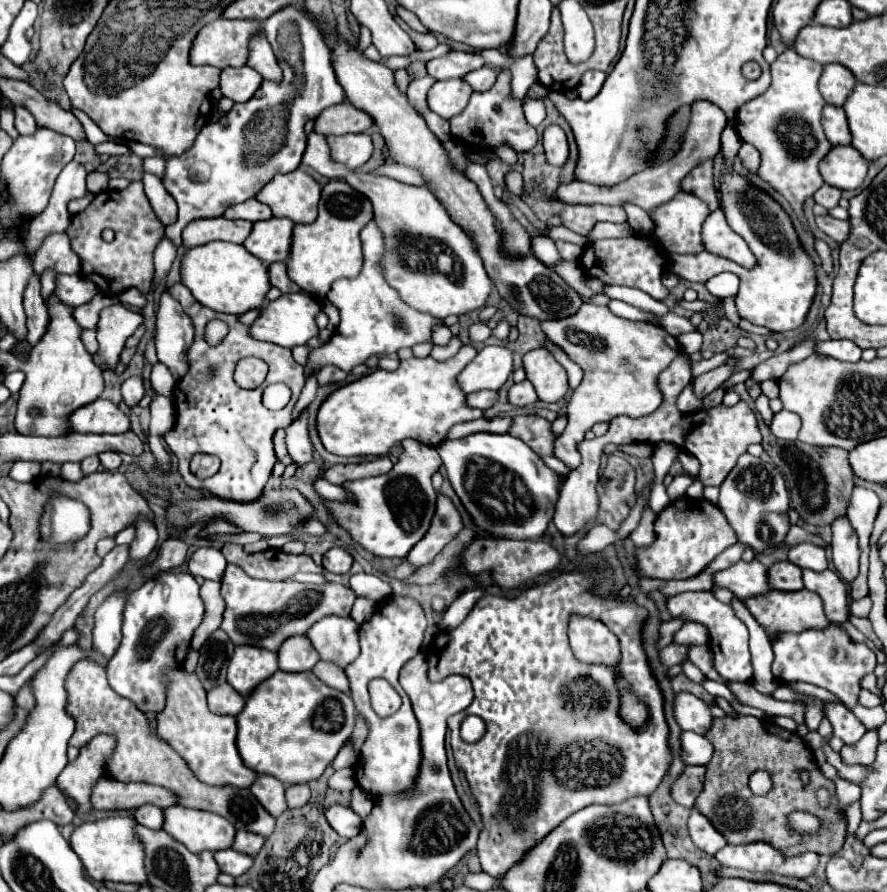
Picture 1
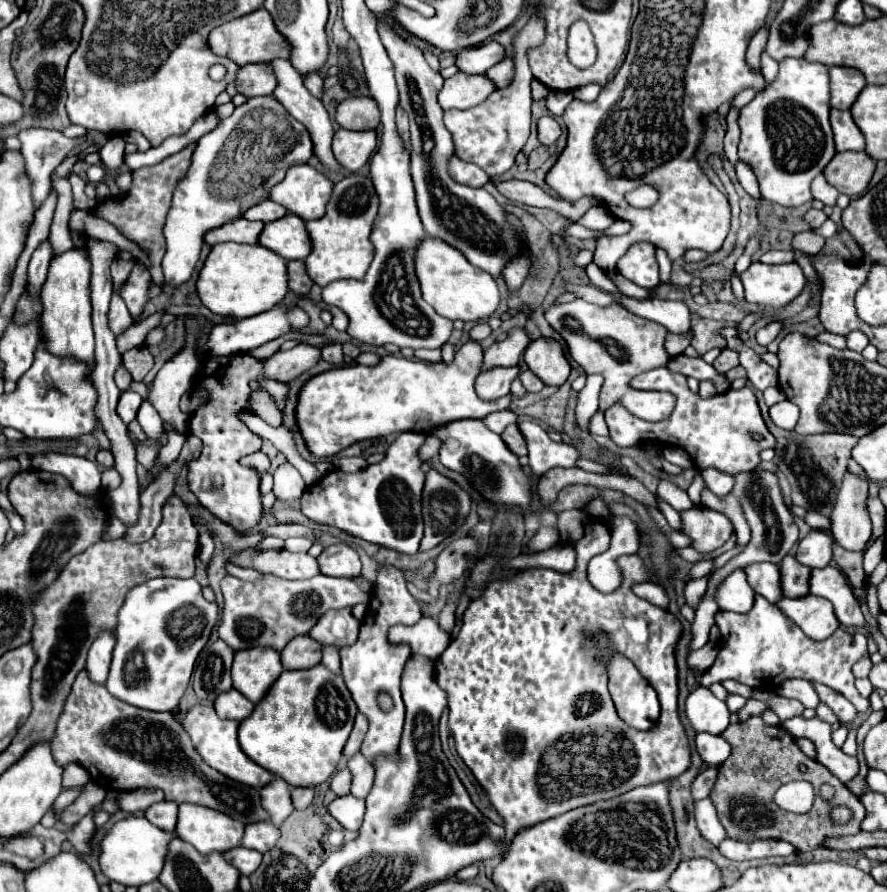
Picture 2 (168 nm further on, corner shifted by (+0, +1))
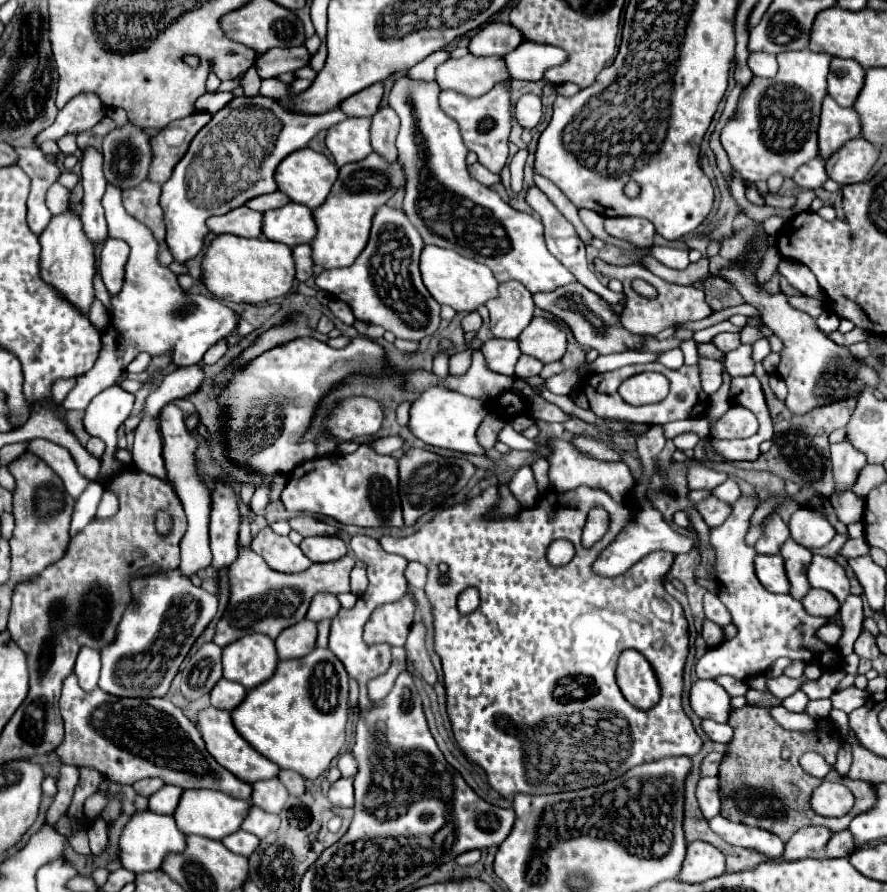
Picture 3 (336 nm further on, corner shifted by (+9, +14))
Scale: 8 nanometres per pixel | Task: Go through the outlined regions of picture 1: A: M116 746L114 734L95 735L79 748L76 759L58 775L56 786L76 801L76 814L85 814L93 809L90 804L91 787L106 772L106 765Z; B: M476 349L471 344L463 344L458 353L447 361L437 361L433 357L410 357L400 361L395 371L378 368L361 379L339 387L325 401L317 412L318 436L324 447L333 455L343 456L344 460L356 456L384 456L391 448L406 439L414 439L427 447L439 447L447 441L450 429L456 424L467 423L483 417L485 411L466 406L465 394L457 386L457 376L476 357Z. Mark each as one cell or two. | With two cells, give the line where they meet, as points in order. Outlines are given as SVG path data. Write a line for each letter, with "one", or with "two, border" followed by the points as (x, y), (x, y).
A: one
B: one

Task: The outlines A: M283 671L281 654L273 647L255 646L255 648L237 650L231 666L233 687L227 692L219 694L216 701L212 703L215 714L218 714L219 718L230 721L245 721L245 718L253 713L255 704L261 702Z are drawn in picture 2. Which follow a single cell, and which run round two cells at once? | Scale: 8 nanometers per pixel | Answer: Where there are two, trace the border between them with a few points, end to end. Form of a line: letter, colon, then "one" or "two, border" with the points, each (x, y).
A: two, border (232, 687), (240, 691), (254, 705)

